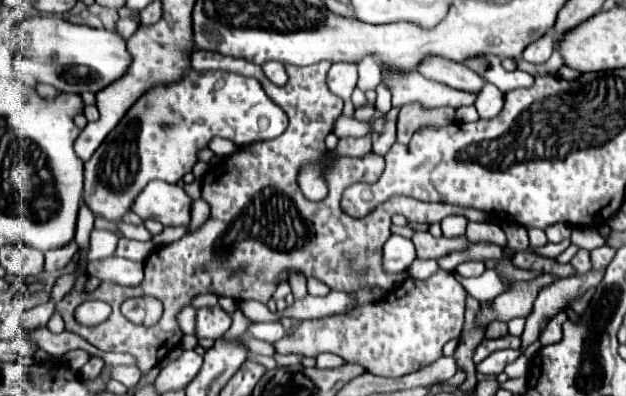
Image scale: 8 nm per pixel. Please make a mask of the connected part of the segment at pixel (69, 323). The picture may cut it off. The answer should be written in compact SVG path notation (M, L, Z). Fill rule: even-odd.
M196 50L192 54L192 66L196 72L224 70L256 78L266 96L278 104L288 116L288 128L282 136L266 142L254 142L240 146L234 154L226 156L218 166L210 168L202 178L202 198L210 204L212 214L192 234L182 236L174 244L156 248L146 258L146 278L134 288L122 288L112 282L100 282L92 292L70 290L58 304L56 310L66 322L66 330L80 334L92 346L104 352L126 352L136 358L136 366L142 372L142 378L158 362L166 358L182 340L182 330L178 326L178 312L192 304L192 298L198 294L216 294L230 296L234 300L258 300L267 304L274 294L276 286L290 276L290 272L302 270L306 276L316 276L330 290L356 292L364 286L380 286L382 290L394 290L404 282L406 274L390 274L382 268L382 246L390 238L390 218L394 214L404 214L410 222L432 224L440 222L446 216L458 214L472 222L492 222L492 218L480 210L460 208L446 202L422 202L408 196L392 196L380 208L366 214L364 218L352 218L342 212L340 198L346 186L354 182L368 182L368 176L380 176L376 166L384 164L382 156L370 154L364 158L336 156L326 170L328 196L320 202L308 200L296 176L302 166L316 163L326 156L324 138L332 132L336 118L342 114L342 98L334 96L326 86L326 74L332 64L318 62L314 66L290 66L284 64L288 82L276 86L262 74L258 64L252 64L242 58L230 58L216 52ZM152 294L164 304L164 314L156 326L136 326L126 320L120 312L120 304L126 298ZM84 300L104 300L112 306L112 314L106 322L88 328L80 326L74 320L74 310Z

